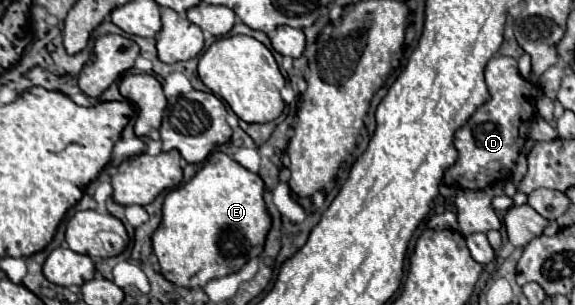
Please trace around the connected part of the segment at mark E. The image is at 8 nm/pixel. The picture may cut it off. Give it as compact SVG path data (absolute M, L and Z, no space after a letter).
M213 152L203 168L179 188L173 188L163 202L163 220L153 234L153 252L161 264L161 274L177 286L203 288L209 280L241 270L249 258L259 256L265 246L267 232L271 230L271 216L263 200L265 184L259 174L239 166L225 152Z

